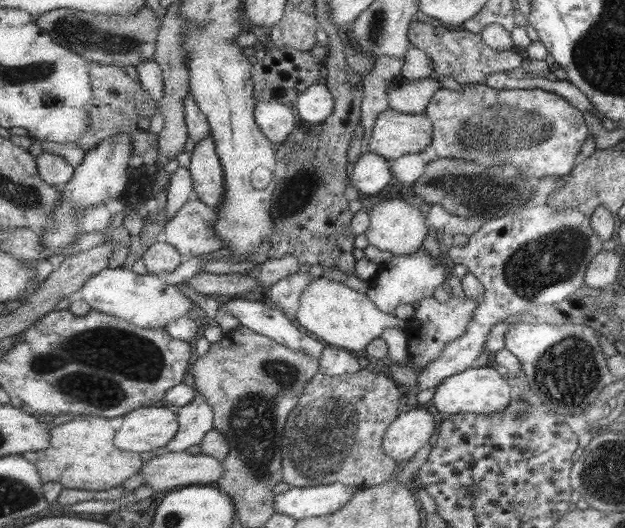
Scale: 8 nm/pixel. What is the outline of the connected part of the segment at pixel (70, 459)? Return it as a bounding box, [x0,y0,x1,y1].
[24,414,144,491]

